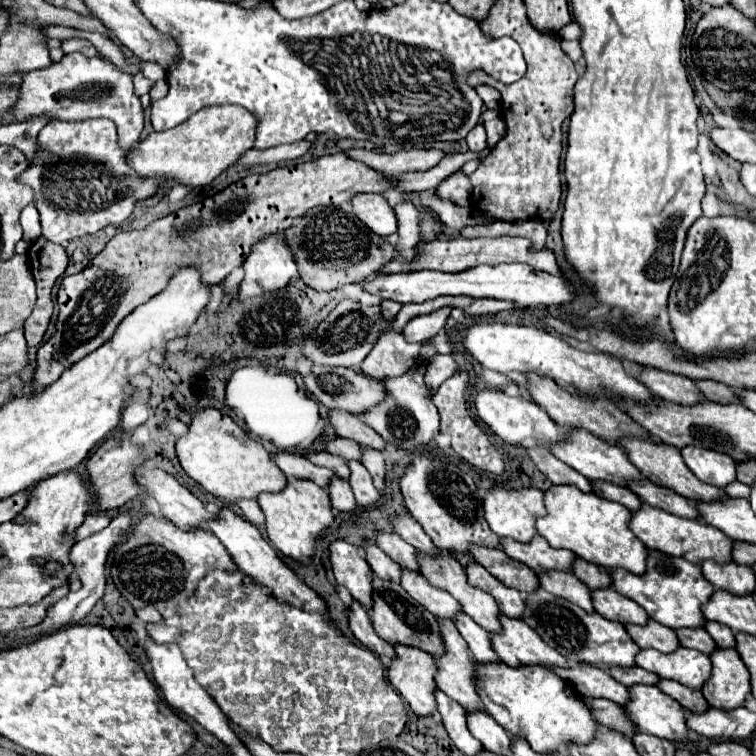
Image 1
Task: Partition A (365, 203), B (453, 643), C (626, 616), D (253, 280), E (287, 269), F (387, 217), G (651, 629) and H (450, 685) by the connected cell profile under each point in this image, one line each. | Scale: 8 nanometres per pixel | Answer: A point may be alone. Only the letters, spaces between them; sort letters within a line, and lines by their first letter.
A F
B H
C
D E
G

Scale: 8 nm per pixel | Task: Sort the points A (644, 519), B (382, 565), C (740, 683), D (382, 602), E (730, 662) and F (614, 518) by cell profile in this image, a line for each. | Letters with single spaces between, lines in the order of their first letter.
A
B
C E
D
F

